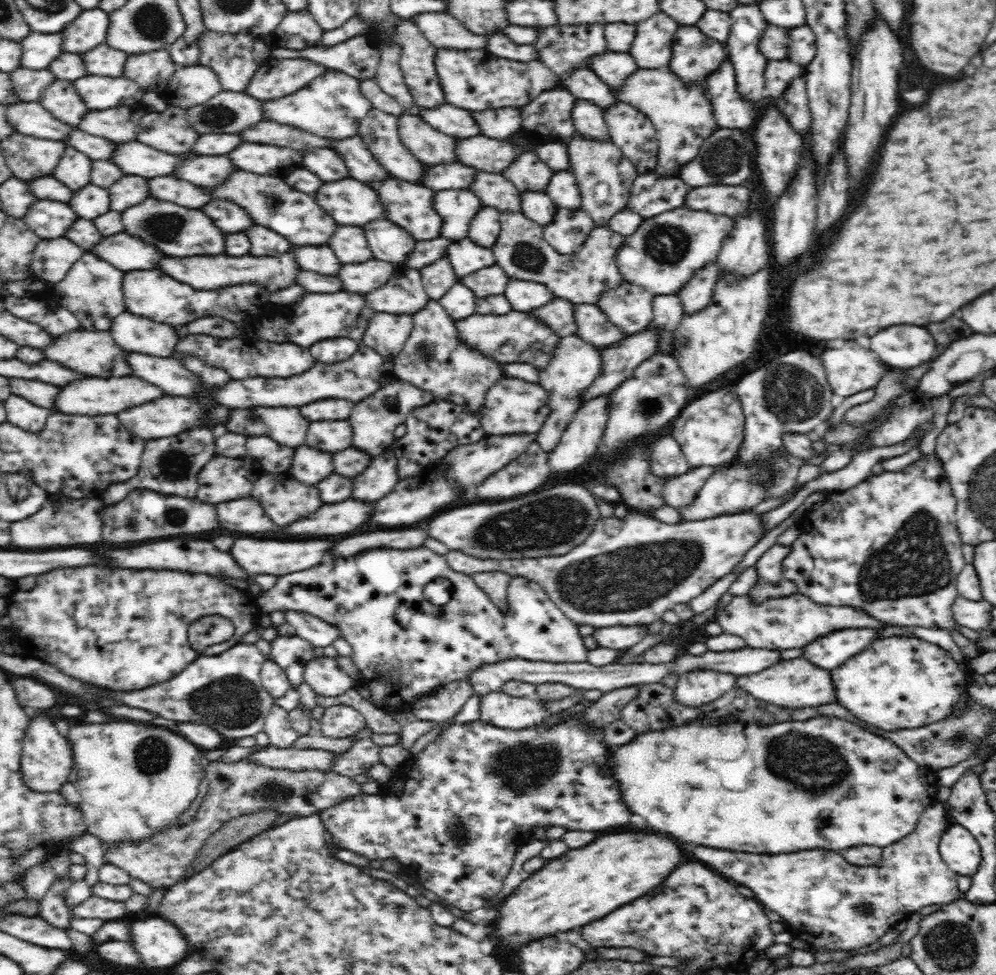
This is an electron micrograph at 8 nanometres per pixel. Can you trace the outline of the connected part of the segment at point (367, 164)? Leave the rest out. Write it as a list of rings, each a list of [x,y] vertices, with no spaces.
[[[352,136],[352,138],[338,140],[332,144],[332,150],[336,150],[344,158],[346,168],[350,172],[350,178],[356,178],[361,182],[394,178],[380,167],[380,163],[372,156],[368,147],[364,146],[362,140],[362,137]]]

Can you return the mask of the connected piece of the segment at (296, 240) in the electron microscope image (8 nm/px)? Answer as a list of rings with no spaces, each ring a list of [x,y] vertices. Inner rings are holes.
[[[236,170],[230,174],[230,178],[224,184],[216,188],[206,188],[206,193],[212,195],[212,200],[236,203],[250,214],[250,218],[256,224],[282,234],[286,240],[290,240],[296,246],[326,244],[338,226],[322,208],[318,208],[312,196],[290,188],[282,178],[246,174],[245,171]]]

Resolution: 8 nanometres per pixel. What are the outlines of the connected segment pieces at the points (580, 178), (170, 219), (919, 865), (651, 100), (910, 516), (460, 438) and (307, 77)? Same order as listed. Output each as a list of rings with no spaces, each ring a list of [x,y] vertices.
[[[577,132],[565,142],[565,145],[567,146],[570,157],[570,172],[576,178],[581,193],[581,209],[592,217],[595,227],[608,227],[608,220],[610,220],[616,212],[624,210],[627,206],[632,185],[634,184],[634,180],[639,176],[636,167],[632,165],[630,159],[626,158],[624,153],[620,151],[620,148],[611,140],[598,141],[584,137],[584,135],[580,135],[580,133]]]
[[[149,197],[144,202],[124,210],[121,221],[126,234],[146,240],[146,244],[154,246],[166,257],[189,257],[194,254],[222,254],[224,252],[224,234],[212,224],[212,219],[201,209],[186,208]]]
[[[936,800],[920,816],[916,828],[896,844],[882,848],[882,862],[878,866],[850,866],[841,853],[832,850],[802,850],[798,854],[764,856],[764,854],[738,854],[730,850],[714,850],[694,846],[690,852],[696,860],[712,866],[725,878],[749,888],[766,908],[779,914],[793,938],[805,940],[811,947],[852,951],[868,946],[882,938],[886,932],[900,927],[912,913],[932,904],[945,905],[964,898],[960,896],[957,874],[942,860],[939,842],[951,825],[946,803]]]
[[[669,67],[637,68],[621,87],[612,90],[620,102],[643,112],[655,126],[658,141],[658,164],[655,173],[664,178],[677,177],[680,167],[698,156],[704,140],[718,129],[711,102],[705,93],[705,80],[686,86]]]
[[[935,455],[922,456],[920,460],[906,466],[906,468],[896,471],[882,471],[878,475],[868,477],[864,482],[848,488],[841,492],[829,492],[824,502],[819,504],[815,510],[812,510],[803,515],[798,522],[801,534],[791,544],[790,552],[784,557],[781,562],[781,571],[783,577],[790,582],[793,582],[798,589],[798,593],[807,596],[816,604],[822,606],[851,606],[852,608],[861,608],[865,610],[870,616],[874,617],[885,625],[894,626],[922,626],[922,628],[943,628],[944,630],[951,630],[951,635],[958,647],[961,648],[962,653],[966,658],[976,658],[980,655],[979,650],[975,646],[975,642],[966,638],[964,634],[958,630],[958,623],[954,621],[954,611],[950,606],[954,604],[958,598],[958,591],[956,591],[956,582],[958,574],[962,568],[966,566],[964,561],[964,554],[962,553],[962,539],[958,535],[956,529],[957,520],[957,500],[953,495],[950,483],[947,481],[945,475],[944,465],[940,463],[940,459]]]
[[[435,399],[426,406],[414,409],[406,418],[406,434],[397,439],[391,450],[396,455],[396,473],[398,480],[412,477],[417,470],[447,456],[447,453],[458,446],[478,442],[487,434],[483,429],[481,417],[462,405],[444,399]]]
[[[276,60],[272,66],[260,66],[252,76],[246,94],[258,100],[274,100],[292,94],[310,84],[328,68],[311,60]]]

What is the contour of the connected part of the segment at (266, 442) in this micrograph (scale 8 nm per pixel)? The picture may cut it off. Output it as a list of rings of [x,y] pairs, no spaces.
[[[252,436],[252,438],[248,438],[246,448],[248,448],[250,456],[258,458],[262,468],[268,472],[284,473],[292,464],[294,450],[274,442],[272,438]]]

